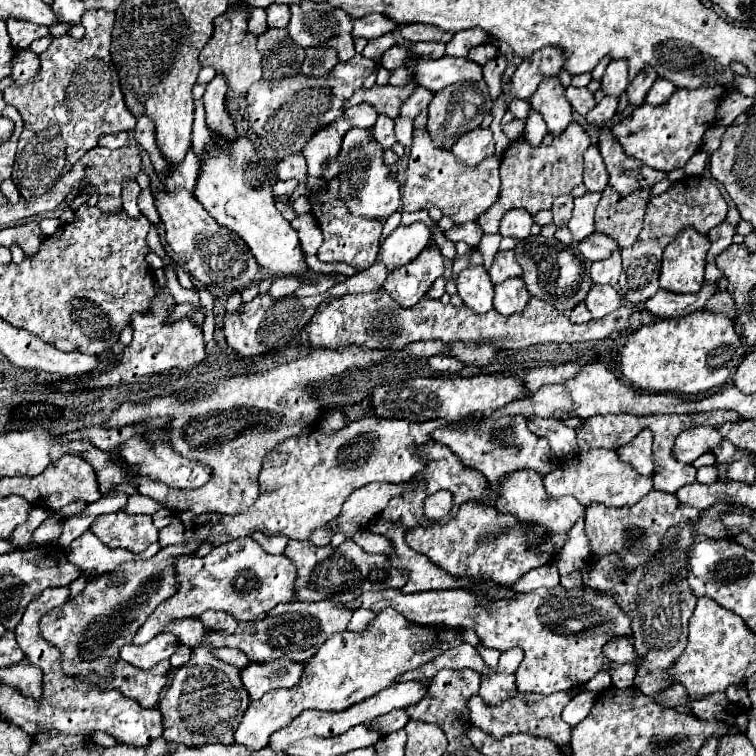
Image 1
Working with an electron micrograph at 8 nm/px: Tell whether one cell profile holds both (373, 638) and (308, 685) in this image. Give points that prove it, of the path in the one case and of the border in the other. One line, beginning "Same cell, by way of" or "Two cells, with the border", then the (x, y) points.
Same cell, by way of (351, 648)

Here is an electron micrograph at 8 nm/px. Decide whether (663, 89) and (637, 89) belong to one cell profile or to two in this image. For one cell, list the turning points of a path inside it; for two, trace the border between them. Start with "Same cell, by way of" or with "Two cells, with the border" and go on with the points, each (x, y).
Two cells, with the border (645, 103), (647, 92), (649, 91), (649, 88), (651, 88), (651, 86), (653, 85), (653, 82), (655, 82), (655, 80), (658, 77)

